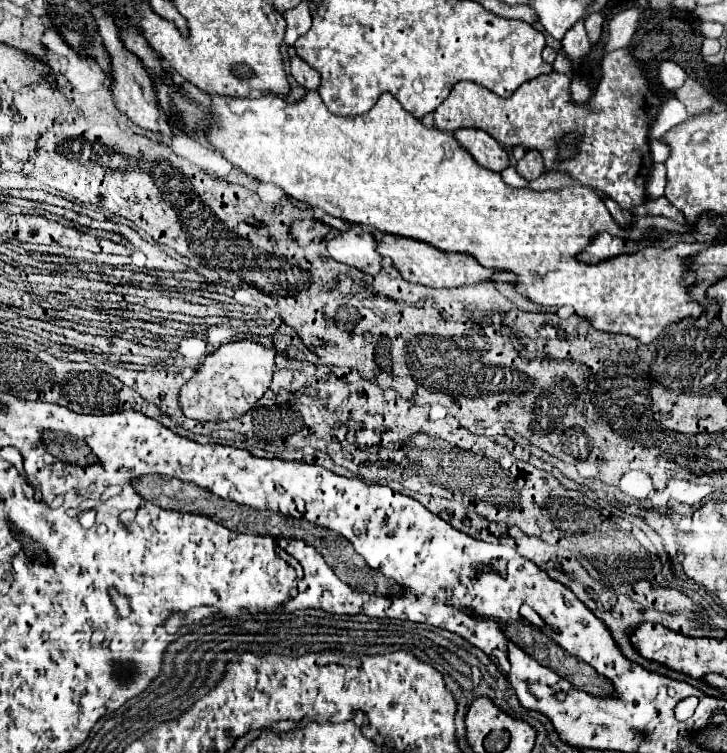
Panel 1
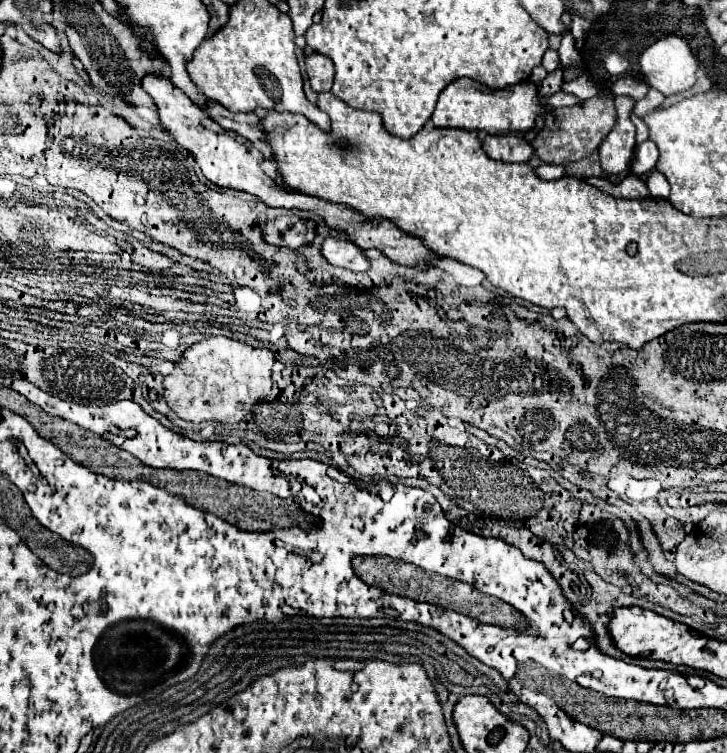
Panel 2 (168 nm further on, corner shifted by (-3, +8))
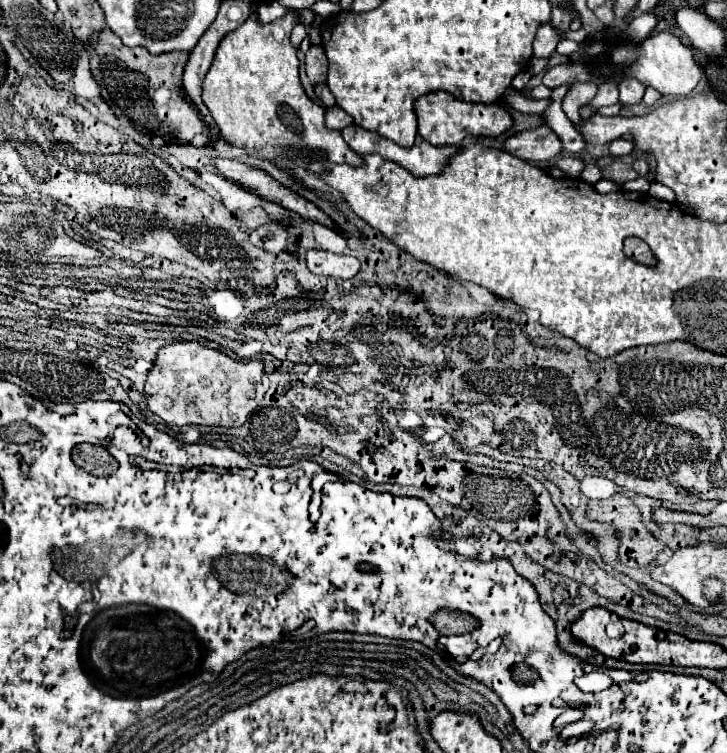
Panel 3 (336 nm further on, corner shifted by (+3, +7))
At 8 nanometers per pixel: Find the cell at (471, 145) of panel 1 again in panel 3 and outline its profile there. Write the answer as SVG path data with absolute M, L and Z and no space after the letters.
M540 125L532 131L510 135L504 141L504 151L518 159L536 163L536 161L548 161L550 157L560 153L562 147L558 135L548 125Z

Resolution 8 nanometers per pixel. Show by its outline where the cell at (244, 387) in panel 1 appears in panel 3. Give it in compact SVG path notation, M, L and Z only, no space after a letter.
M182 341L166 345L158 351L152 371L148 373L144 397L148 407L166 423L182 425L220 425L240 427L254 413L264 397L262 361L240 363L224 351L210 349L198 341Z

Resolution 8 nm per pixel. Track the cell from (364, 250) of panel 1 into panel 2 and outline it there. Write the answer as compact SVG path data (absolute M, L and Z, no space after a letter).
M328 236L322 242L322 256L340 268L348 268L352 272L366 272L370 268L370 262L362 254L362 250L342 236Z

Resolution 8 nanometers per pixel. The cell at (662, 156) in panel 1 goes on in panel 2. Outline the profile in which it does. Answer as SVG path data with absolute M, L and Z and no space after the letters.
M646 140L642 142L636 152L634 152L634 158L632 158L632 172L634 174L644 174L648 170L652 170L656 166L656 160L658 160L658 150L656 150L656 144Z

